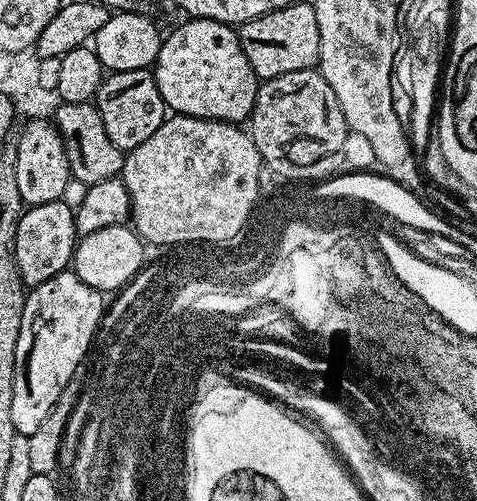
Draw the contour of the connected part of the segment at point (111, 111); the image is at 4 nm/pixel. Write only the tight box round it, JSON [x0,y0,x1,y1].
[96,69,168,151]

